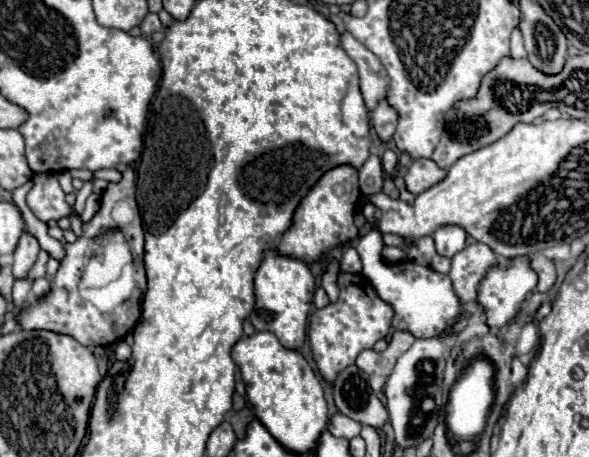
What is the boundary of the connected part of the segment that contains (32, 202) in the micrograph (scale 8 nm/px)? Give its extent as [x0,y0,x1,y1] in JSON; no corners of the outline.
[27,174,73,222]

